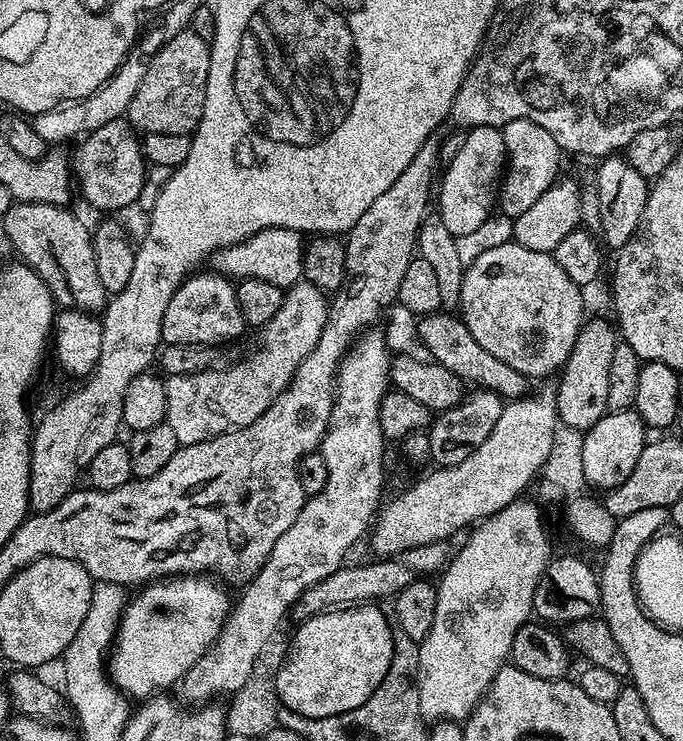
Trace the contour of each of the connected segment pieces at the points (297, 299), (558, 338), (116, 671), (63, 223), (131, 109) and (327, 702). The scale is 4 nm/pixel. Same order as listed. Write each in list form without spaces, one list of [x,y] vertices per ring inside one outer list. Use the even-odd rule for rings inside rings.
[[[301,278],[287,289],[282,310],[270,318],[258,336],[264,341],[257,352],[229,368],[209,366],[189,376],[170,376],[166,380],[166,422],[174,430],[174,438],[183,446],[206,442],[242,426],[250,426],[254,418],[262,418],[266,410],[296,377],[296,371],[310,352],[318,346],[328,321],[329,297],[318,286]]]
[[[503,244],[494,246],[494,250],[486,250],[474,258],[474,262],[463,269],[464,281],[460,284],[460,309],[458,315],[463,320],[470,334],[474,334],[474,342],[494,354],[506,366],[514,366],[523,376],[548,376],[564,367],[570,350],[574,350],[574,342],[580,333],[580,327],[586,318],[584,313],[584,296],[581,285],[570,282],[566,278],[562,266],[546,252],[526,250],[526,246]]]
[[[186,574],[141,587],[137,591],[140,593],[127,601],[120,619],[119,632],[116,633],[114,647],[107,661],[111,681],[126,697],[133,701],[136,699],[136,702],[163,693],[171,684],[179,685],[185,674],[196,665],[198,658],[202,658],[220,637],[220,631],[230,613],[227,590],[229,591],[223,583],[204,574]]]
[[[16,202],[2,218],[4,232],[19,259],[46,282],[53,301],[61,309],[96,314],[110,295],[102,286],[95,261],[93,233],[67,207],[46,202]]]
[[[191,30],[170,38],[146,64],[146,78],[134,94],[126,113],[133,128],[141,133],[189,135],[195,133],[206,102],[206,78],[210,74],[209,41]]]
[[[369,602],[309,616],[301,624],[304,625],[297,630],[296,637],[291,637],[288,653],[277,670],[276,692],[279,703],[300,715],[308,715],[314,719],[342,714],[362,706],[374,694],[375,688],[386,677],[390,667],[393,625],[389,617],[387,620],[380,606]]]

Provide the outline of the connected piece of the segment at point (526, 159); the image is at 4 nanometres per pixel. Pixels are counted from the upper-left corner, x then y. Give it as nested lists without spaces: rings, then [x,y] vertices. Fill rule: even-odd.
[[[518,118],[514,122],[503,125],[504,141],[508,151],[506,171],[502,177],[502,183],[498,189],[498,208],[503,215],[510,217],[521,216],[538,202],[546,190],[556,183],[560,172],[560,156],[562,149],[558,142],[538,122],[530,122],[526,118]]]

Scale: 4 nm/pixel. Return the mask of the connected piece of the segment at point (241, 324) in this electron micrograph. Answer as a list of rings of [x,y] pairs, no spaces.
[[[211,270],[189,275],[174,298],[170,298],[170,306],[166,306],[166,315],[162,318],[164,344],[217,346],[227,340],[238,339],[243,332],[246,332],[246,325],[242,318],[242,306],[238,306],[236,284],[229,277]]]

